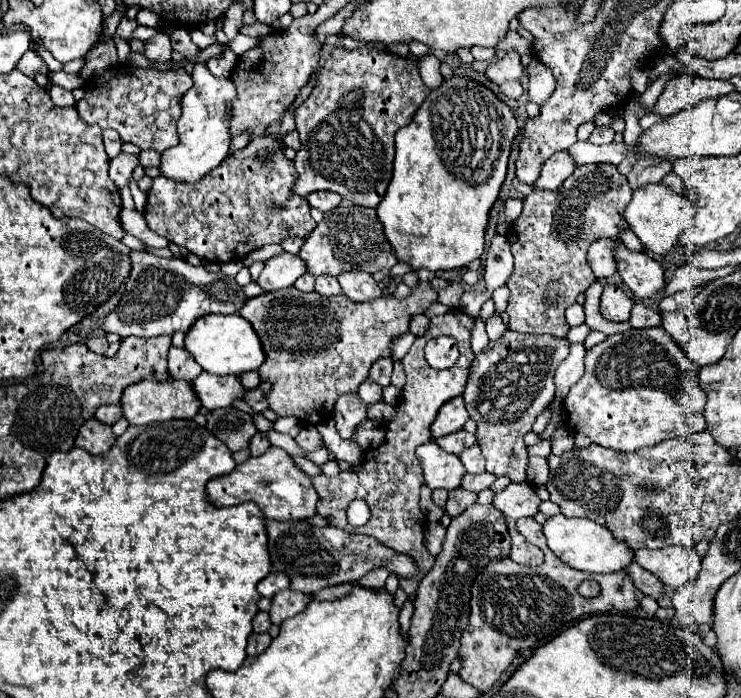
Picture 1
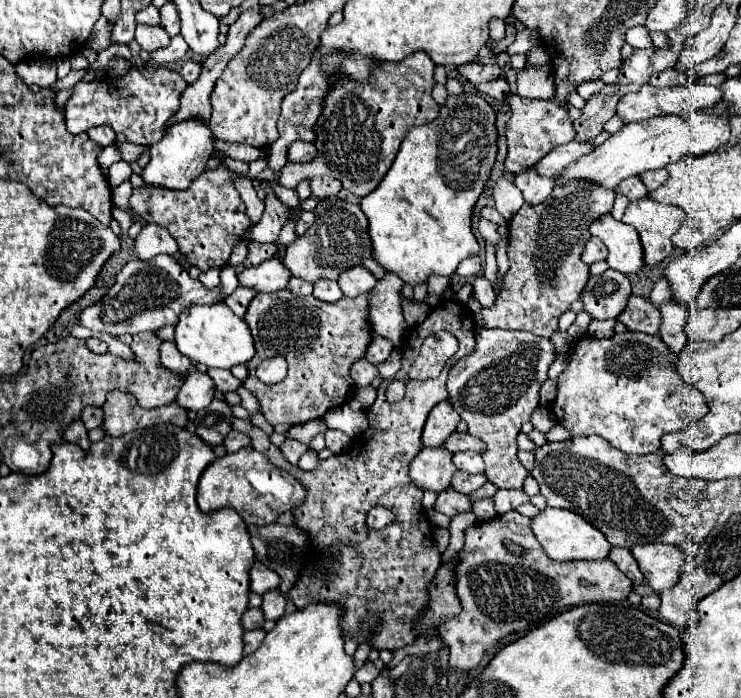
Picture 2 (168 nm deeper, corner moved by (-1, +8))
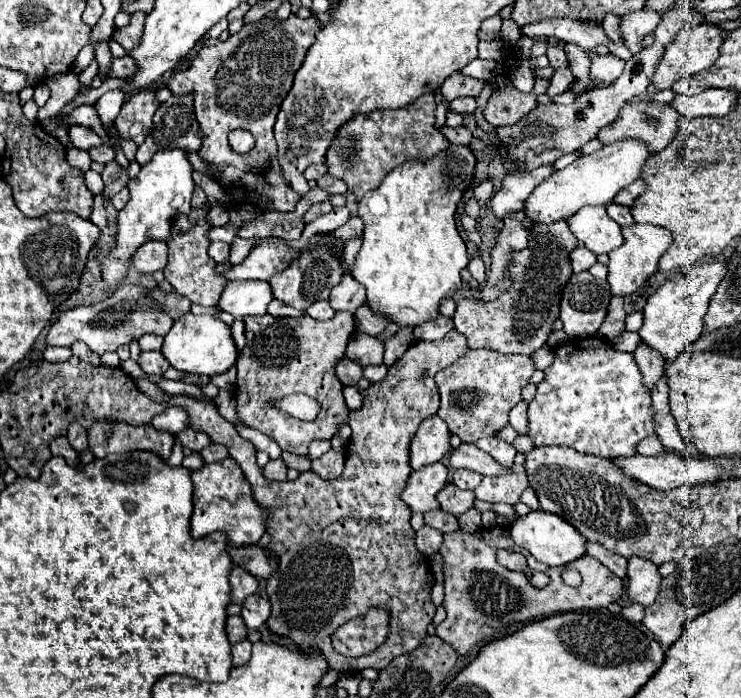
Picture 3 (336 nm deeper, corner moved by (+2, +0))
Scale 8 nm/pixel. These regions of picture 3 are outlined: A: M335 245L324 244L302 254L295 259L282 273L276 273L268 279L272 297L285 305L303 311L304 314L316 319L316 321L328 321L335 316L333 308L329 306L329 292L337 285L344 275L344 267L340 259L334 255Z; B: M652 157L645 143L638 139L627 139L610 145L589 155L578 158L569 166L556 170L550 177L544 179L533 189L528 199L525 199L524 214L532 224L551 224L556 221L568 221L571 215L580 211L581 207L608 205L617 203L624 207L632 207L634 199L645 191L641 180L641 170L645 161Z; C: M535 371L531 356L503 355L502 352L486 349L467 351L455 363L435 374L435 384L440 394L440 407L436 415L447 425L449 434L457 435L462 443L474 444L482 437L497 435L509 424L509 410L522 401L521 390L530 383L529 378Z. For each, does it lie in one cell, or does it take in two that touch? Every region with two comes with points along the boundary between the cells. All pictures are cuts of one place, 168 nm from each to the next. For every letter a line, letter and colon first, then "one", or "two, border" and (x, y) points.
A: two, border (327, 300), (315, 300), (303, 311)
B: two, border (640, 178), (624, 186), (612, 198), (612, 201)
C: one

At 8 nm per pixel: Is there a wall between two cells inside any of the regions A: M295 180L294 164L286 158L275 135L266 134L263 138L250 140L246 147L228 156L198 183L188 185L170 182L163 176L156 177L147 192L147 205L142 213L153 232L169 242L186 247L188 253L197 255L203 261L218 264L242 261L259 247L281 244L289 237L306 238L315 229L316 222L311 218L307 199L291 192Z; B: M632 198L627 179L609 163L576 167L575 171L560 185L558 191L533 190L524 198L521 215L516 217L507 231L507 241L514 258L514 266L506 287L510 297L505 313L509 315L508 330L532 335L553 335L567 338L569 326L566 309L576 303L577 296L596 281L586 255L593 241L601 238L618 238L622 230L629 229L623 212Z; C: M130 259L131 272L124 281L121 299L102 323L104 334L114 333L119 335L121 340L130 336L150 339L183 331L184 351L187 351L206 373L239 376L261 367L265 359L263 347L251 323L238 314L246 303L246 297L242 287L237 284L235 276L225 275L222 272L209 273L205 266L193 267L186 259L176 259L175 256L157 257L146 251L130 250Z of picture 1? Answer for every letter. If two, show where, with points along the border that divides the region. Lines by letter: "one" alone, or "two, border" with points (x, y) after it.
A: one
B: one
C: two, border (237, 314), (203, 314), (185, 332)

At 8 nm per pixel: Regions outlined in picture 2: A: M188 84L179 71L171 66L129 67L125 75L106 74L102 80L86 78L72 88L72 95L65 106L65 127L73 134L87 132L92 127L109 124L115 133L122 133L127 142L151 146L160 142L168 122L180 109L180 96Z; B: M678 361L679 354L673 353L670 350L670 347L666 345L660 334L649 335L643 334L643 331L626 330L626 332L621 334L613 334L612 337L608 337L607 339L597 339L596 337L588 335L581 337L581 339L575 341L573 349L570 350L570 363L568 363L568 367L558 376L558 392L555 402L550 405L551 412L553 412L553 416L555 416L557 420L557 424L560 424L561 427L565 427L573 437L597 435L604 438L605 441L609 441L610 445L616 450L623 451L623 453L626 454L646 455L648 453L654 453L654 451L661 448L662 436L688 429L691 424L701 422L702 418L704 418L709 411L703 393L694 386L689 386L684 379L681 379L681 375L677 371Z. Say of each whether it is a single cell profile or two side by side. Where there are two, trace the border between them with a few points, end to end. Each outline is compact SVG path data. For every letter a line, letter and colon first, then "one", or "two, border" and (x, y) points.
A: one
B: one

